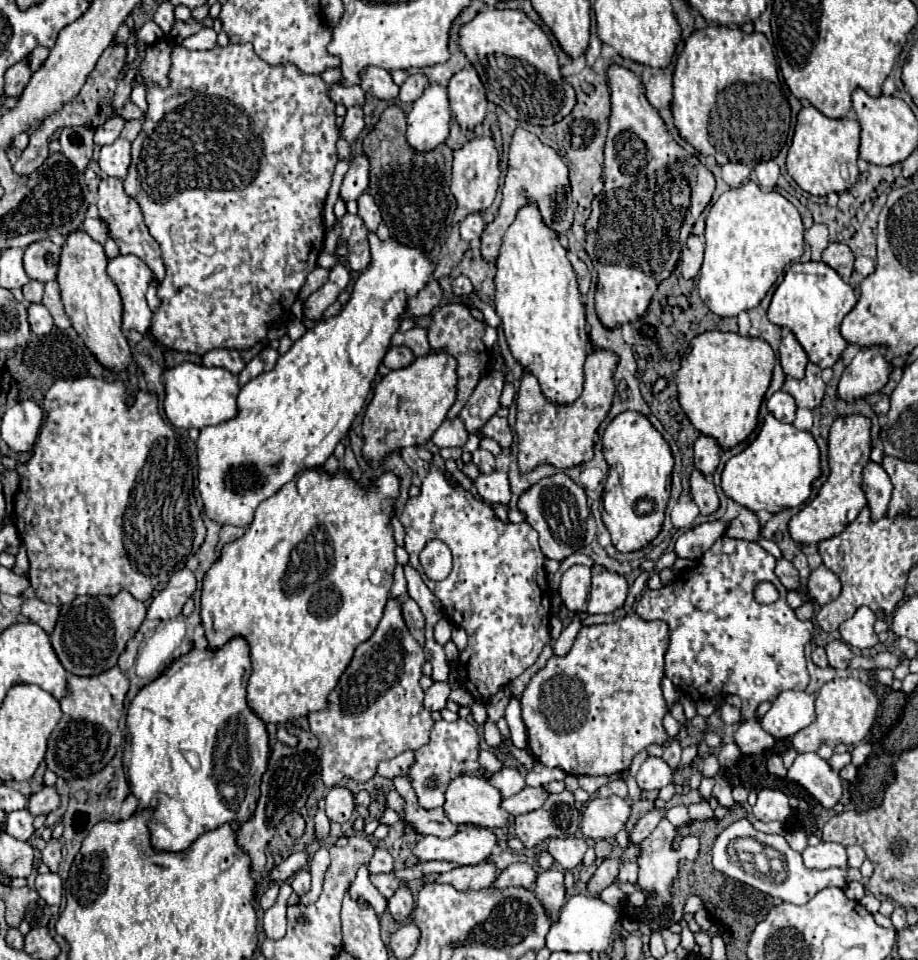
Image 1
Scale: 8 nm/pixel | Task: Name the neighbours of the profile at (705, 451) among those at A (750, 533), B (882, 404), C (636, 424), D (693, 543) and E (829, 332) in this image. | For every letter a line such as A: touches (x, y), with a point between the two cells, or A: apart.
A: apart
B: apart
C: apart
D: apart
E: apart

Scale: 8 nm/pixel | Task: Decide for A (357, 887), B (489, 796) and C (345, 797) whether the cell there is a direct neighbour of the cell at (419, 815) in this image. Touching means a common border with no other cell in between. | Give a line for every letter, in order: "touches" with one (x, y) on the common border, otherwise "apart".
A: apart
B: touches (448, 817)
C: apart

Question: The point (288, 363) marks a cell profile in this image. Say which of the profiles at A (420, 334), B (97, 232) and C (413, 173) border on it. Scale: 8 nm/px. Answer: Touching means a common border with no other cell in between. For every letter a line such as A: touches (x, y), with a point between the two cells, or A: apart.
A: touches (392, 337)
B: apart
C: touches (410, 246)

